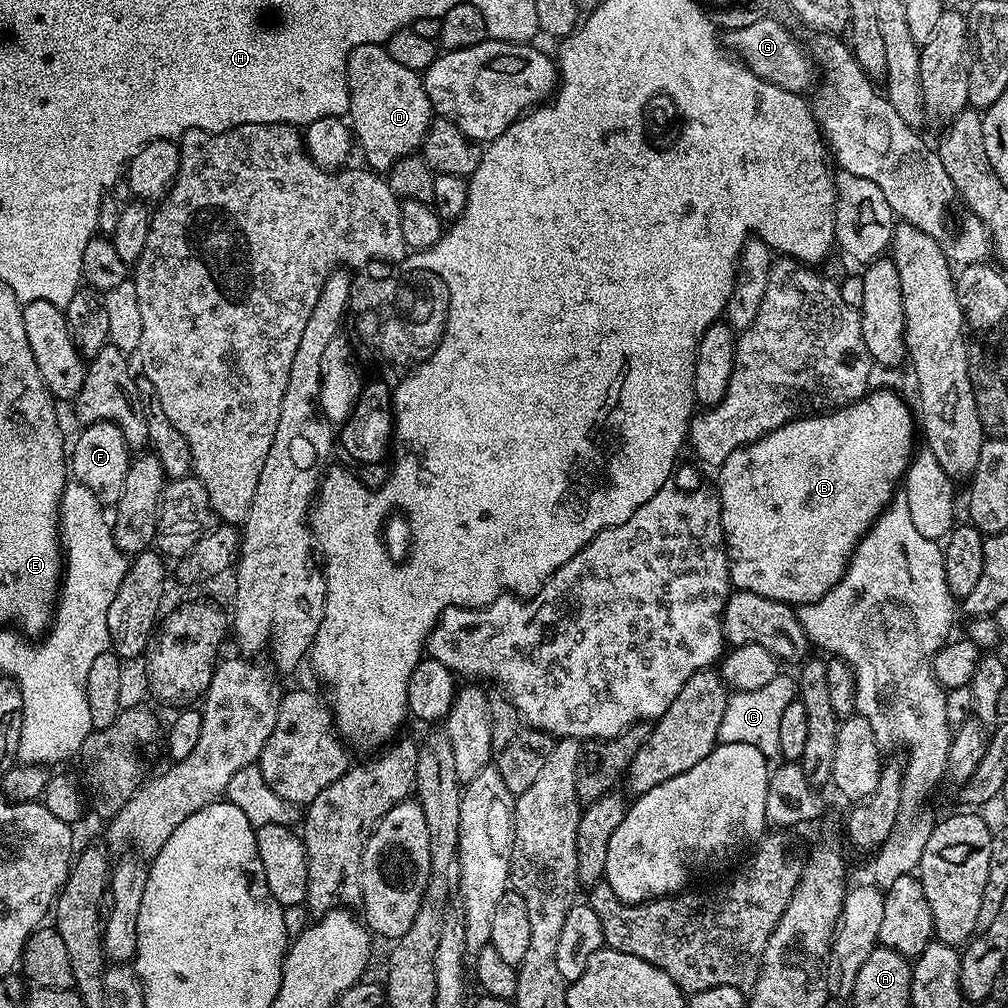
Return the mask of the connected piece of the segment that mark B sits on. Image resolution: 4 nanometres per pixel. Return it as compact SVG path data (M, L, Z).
M872 390L853 404L846 404L842 408L829 410L823 414L805 414L788 424L783 424L770 434L758 437L753 444L747 444L744 448L734 450L734 454L730 454L730 458L726 458L726 462L718 470L722 530L724 531L724 544L728 548L728 569L733 589L762 594L762 598L770 598L793 606L812 604L822 599L842 579L848 568L848 561L852 559L852 553L860 545L860 540L897 495L898 485L903 481L904 475L908 472L908 466L912 462L914 455L912 443L916 438L918 440L918 428L914 423L913 409L912 412L908 409L907 402L896 392Z

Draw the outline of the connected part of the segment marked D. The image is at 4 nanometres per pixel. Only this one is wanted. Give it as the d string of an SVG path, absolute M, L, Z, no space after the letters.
M383 44L358 46L348 56L348 89L350 106L347 119L354 133L355 143L364 151L363 163L377 174L386 174L399 160L413 155L423 145L424 135L434 119L432 103L424 89L421 73L406 70L399 62L390 58L387 47Z

